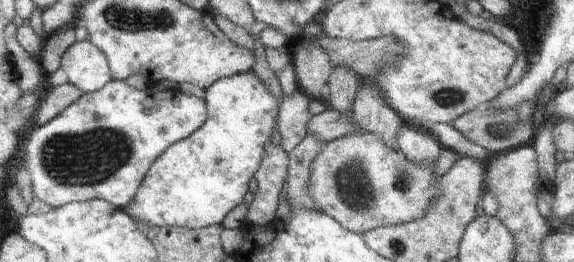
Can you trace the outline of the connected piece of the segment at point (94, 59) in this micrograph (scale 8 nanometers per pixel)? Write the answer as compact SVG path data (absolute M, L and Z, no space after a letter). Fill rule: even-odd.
M90 39L71 44L61 58L61 68L68 76L68 83L79 88L83 94L100 90L113 80L103 52Z

